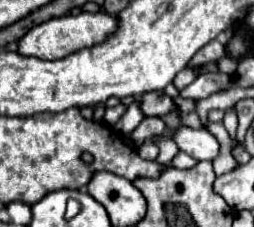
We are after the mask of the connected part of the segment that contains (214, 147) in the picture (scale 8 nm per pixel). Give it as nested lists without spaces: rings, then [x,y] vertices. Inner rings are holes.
[[[179,127],[171,135],[181,151],[187,155],[199,159],[199,161],[215,161],[221,145],[219,141],[207,131],[207,129],[191,129],[191,127]]]

